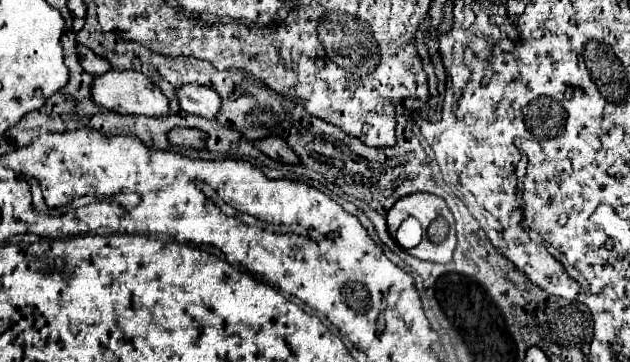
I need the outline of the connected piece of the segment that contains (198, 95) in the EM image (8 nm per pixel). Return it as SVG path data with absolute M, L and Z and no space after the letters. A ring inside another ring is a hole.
M199 83L181 85L177 89L177 99L179 99L179 105L185 113L199 115L205 119L215 117L219 111L219 105L221 105L219 95L215 91L211 91L209 87L199 85Z

